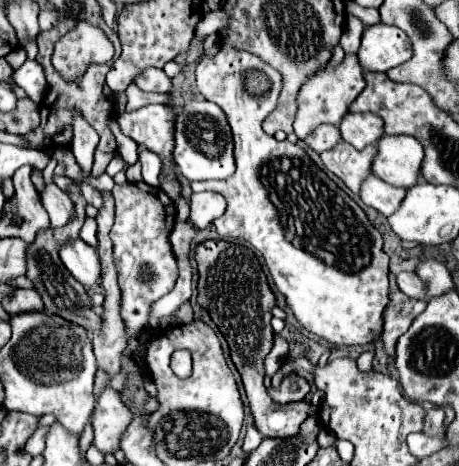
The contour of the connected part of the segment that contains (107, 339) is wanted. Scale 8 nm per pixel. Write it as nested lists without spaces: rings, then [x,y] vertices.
[[[102,192],[102,198],[104,198],[104,204],[96,214],[98,242],[100,242],[100,246],[96,250],[98,250],[98,256],[100,256],[100,262],[102,262],[102,286],[106,288],[106,300],[104,300],[104,314],[102,314],[104,326],[102,326],[102,330],[98,330],[98,334],[94,334],[92,342],[94,342],[94,354],[96,354],[96,360],[98,360],[98,366],[104,368],[110,376],[114,376],[120,370],[120,356],[122,356],[122,350],[126,348],[126,334],[124,334],[124,322],[120,318],[118,272],[116,272],[116,264],[114,264],[114,256],[112,256],[112,240],[108,236],[108,232],[112,228],[112,222],[114,222],[114,198],[112,198],[112,192]]]

